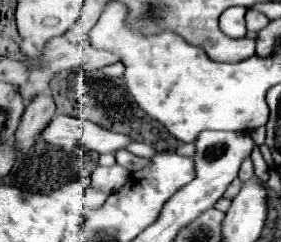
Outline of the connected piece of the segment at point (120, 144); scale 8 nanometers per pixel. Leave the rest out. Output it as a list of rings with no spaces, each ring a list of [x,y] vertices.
[[[56,116],[48,122],[48,126],[42,130],[42,138],[48,144],[60,146],[66,152],[70,152],[72,146],[82,146],[86,150],[94,150],[98,154],[116,152],[120,148],[126,148],[132,138],[126,134],[116,134],[106,128],[100,128],[94,122],[76,118],[76,116]]]

